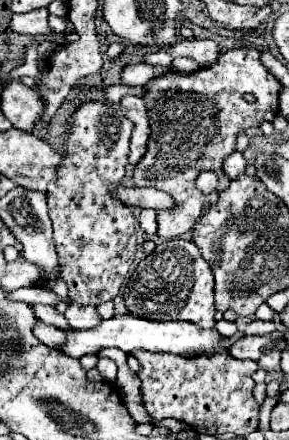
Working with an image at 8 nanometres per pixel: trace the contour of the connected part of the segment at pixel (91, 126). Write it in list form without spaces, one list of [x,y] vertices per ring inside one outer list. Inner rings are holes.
[[[87,102],[77,108],[73,114],[71,132],[67,136],[67,146],[63,150],[65,158],[59,166],[59,176],[55,182],[47,186],[47,204],[49,204],[49,216],[53,220],[53,240],[59,254],[61,264],[61,276],[69,286],[69,298],[71,302],[79,304],[103,304],[107,300],[113,300],[123,280],[135,260],[135,218],[129,212],[129,206],[119,202],[109,194],[111,186],[119,184],[125,176],[127,168],[127,154],[129,154],[129,138],[131,138],[133,124],[125,118],[123,112],[119,112],[119,104],[111,102]],[[105,126],[117,128],[115,134],[105,136],[103,144],[97,144],[97,132],[103,132]]]

